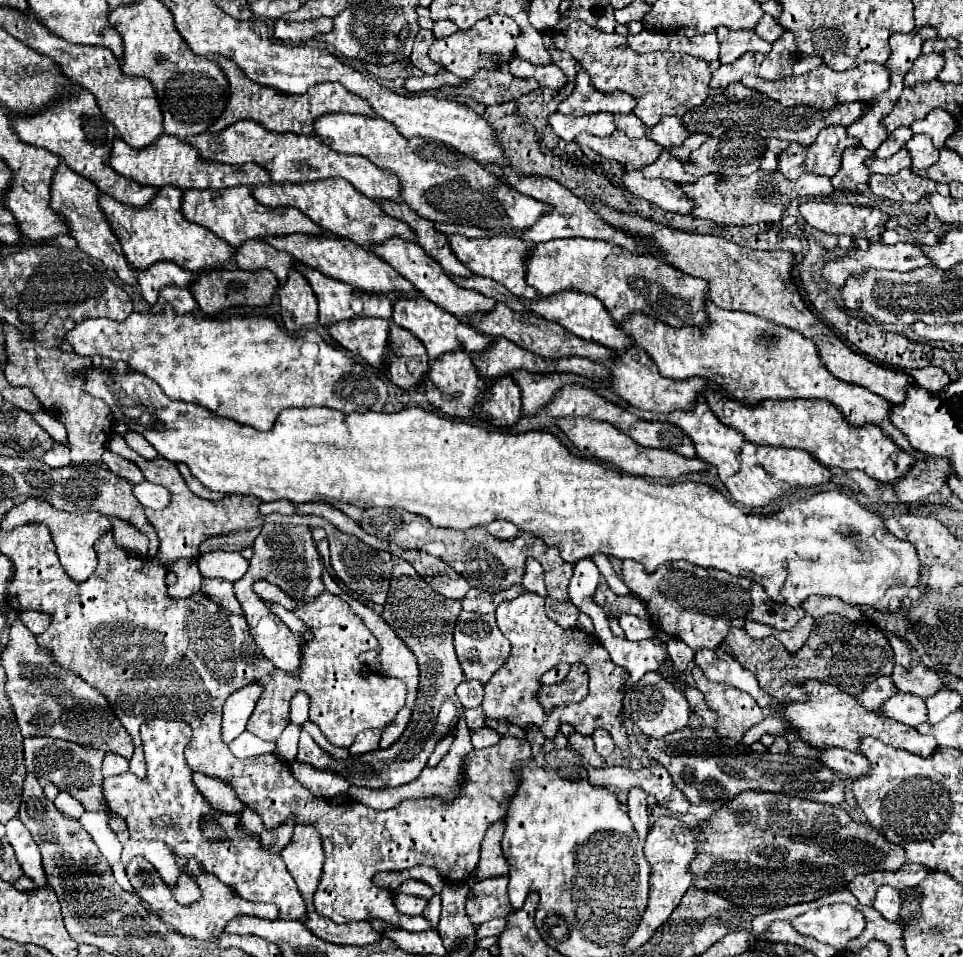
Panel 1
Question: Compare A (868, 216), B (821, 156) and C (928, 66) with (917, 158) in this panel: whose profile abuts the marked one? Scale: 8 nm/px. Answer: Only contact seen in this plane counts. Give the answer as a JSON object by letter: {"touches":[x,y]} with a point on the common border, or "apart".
{"A":"apart","B":"apart","C":"apart"}

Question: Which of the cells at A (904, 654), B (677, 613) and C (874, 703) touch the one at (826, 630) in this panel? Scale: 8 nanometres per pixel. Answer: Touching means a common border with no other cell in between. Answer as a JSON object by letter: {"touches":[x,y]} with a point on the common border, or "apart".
{"A":{"touches":[891,647]},"B":{"touches":[844,616]},"C":{"touches":[873,680]}}

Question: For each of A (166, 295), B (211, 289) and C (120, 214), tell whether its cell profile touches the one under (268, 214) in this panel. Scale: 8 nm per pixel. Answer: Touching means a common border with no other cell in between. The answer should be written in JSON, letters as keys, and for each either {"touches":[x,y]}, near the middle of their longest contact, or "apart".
{"A":"apart","B":"apart","C":{"touches":[202,225]}}

